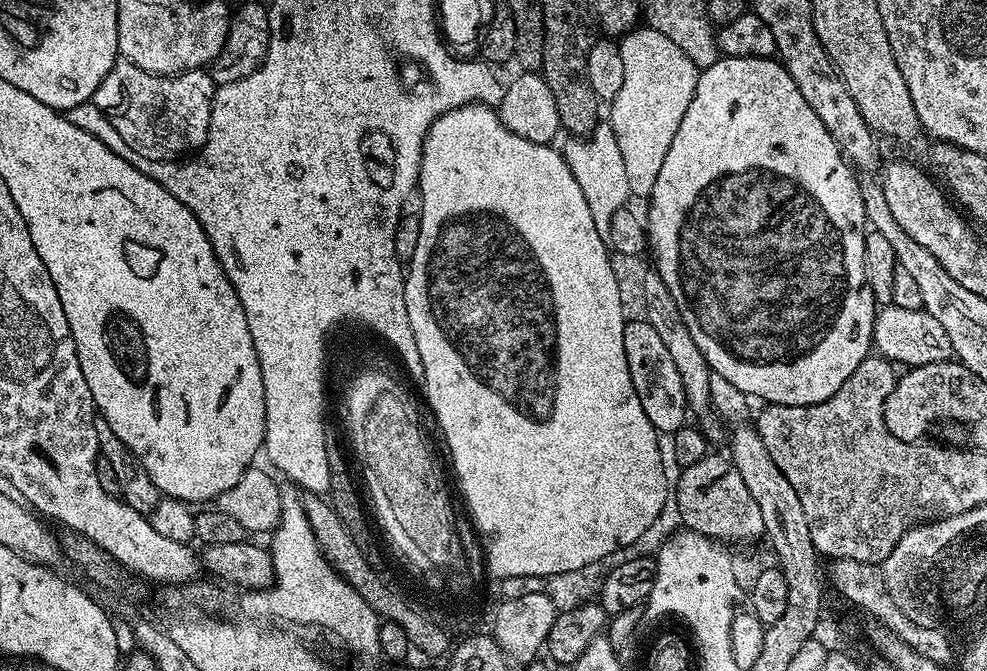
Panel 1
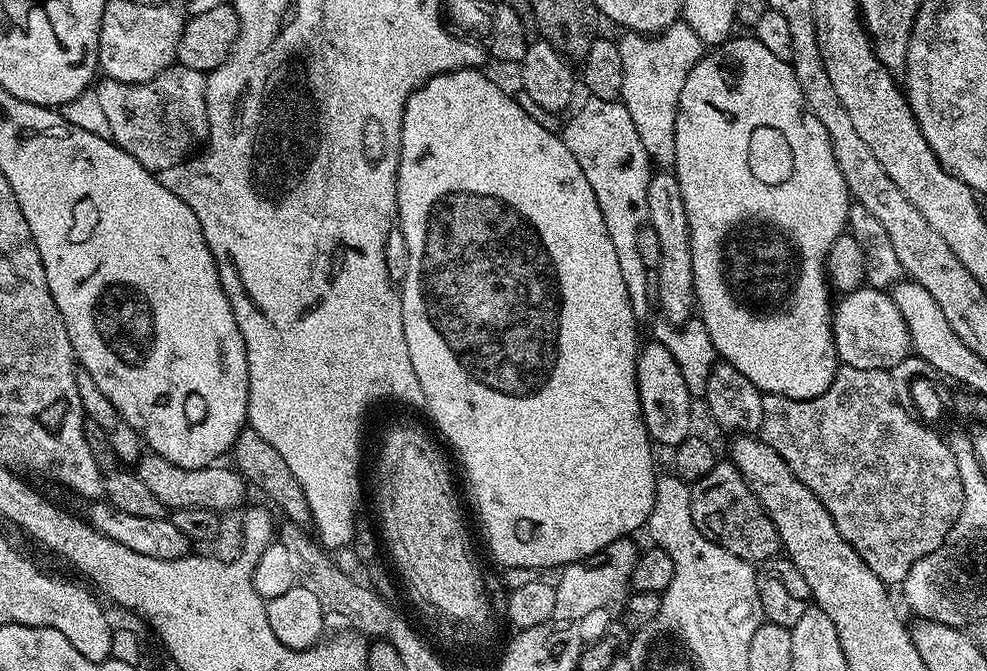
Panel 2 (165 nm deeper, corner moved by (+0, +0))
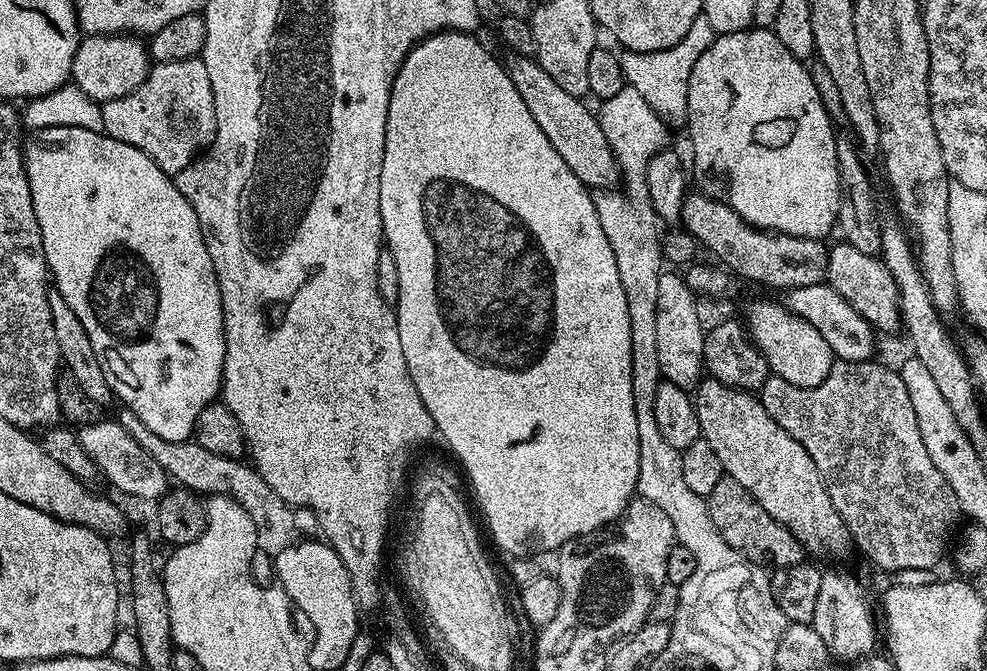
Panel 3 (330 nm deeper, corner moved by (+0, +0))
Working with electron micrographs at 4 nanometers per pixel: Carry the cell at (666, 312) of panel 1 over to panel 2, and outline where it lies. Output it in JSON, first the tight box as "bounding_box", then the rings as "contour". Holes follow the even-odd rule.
{"bounding_box":[646,170,696,324],"contour":[[[660,170],[653,175],[646,190],[648,224],[658,234],[662,256],[654,269],[654,300],[660,303],[659,315],[674,324],[684,324],[693,319],[696,307],[694,290],[694,264],[690,262],[690,226],[686,222],[686,202],[682,202],[682,186],[675,175]]]}

